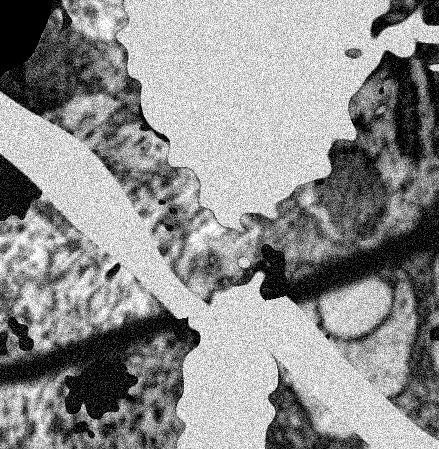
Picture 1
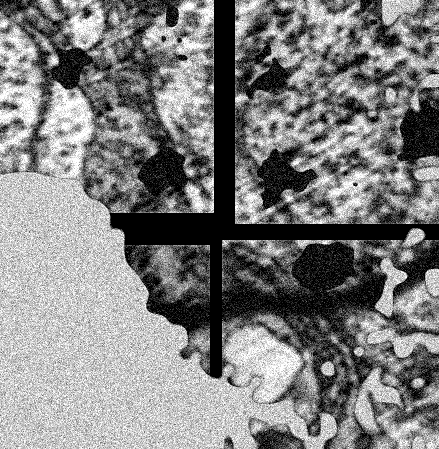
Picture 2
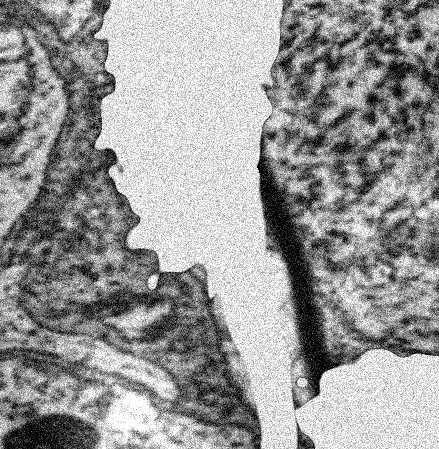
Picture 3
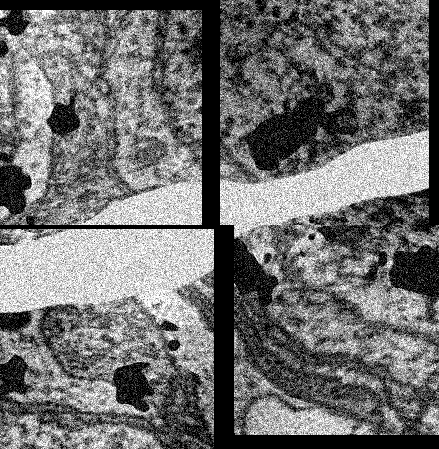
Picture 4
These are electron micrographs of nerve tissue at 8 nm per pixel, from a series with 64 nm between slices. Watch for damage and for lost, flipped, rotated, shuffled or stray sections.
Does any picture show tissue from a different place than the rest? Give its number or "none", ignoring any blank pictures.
none

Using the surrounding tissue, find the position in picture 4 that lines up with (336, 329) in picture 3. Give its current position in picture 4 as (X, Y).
(340, 316)

